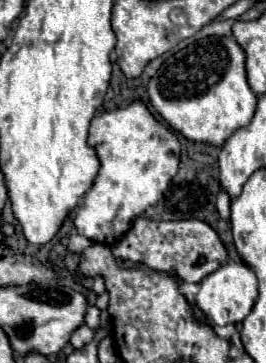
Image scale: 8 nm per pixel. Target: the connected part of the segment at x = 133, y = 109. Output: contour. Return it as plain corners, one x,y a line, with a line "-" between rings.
135,100
125,108
95,116
89,144
97,150
101,170
75,214
75,228
81,236
111,246
131,228
133,218
161,200
179,168
179,140
169,128
161,126
141,100

